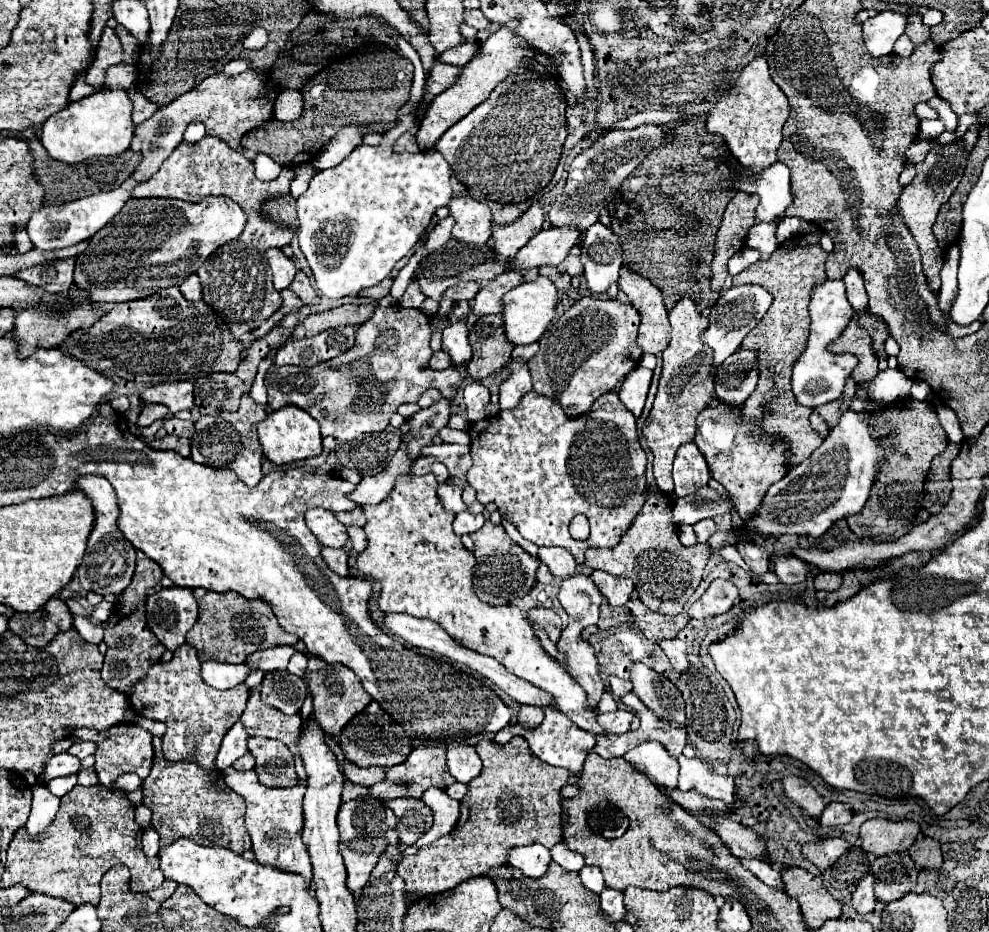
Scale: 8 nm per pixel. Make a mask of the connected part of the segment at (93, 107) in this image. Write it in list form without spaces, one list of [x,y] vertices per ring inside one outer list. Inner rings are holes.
[[[100,89],[94,95],[68,103],[60,113],[48,117],[42,126],[39,139],[50,157],[66,163],[80,163],[96,155],[120,155],[130,147],[134,135],[134,123],[130,115],[132,101],[126,91]]]

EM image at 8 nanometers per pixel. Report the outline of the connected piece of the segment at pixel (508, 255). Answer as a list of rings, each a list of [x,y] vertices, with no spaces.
[[[534,203],[524,217],[520,217],[512,225],[492,225],[492,241],[494,249],[502,259],[512,259],[518,249],[522,249],[536,233],[542,231],[544,223],[544,211],[540,203]]]

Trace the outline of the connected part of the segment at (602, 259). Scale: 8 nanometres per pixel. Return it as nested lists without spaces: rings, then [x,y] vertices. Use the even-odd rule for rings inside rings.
[[[594,223],[584,231],[582,263],[590,291],[606,293],[610,283],[618,281],[618,271],[622,267],[622,247],[618,237],[602,223]]]

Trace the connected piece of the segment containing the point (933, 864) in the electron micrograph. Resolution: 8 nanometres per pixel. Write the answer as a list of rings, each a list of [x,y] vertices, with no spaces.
[[[920,835],[914,841],[914,845],[908,849],[908,853],[916,861],[916,865],[922,869],[940,869],[940,865],[942,865],[940,843],[934,841],[932,837]]]

